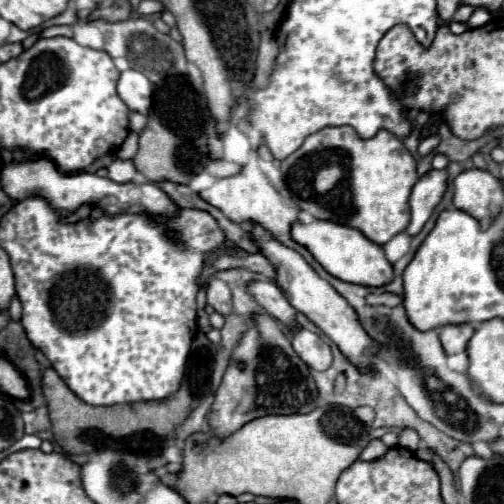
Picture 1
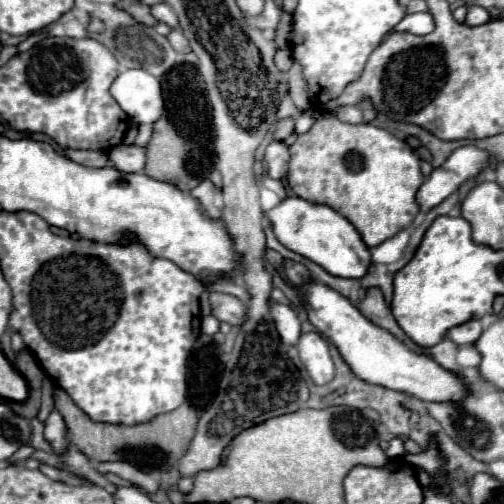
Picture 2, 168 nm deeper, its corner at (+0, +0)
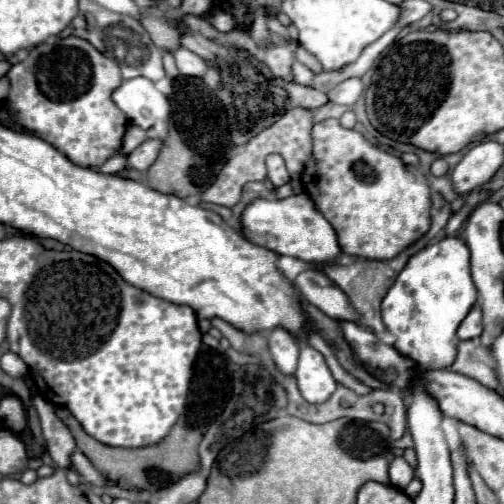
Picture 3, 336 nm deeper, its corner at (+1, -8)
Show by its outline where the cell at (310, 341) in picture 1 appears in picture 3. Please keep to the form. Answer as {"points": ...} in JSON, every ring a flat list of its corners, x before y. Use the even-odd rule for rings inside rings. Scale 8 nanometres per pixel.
{"points":[[301,344,295,376,303,398,311,404,325,402,335,392,335,386,337,386,323,354,311,348,309,344]]}

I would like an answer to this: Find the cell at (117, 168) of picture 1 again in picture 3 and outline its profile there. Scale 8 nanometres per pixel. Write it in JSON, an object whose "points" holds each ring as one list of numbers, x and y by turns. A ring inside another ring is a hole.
{"points":[[145,140,139,148,135,148,129,156,127,156,127,168,145,172,157,158,161,148,161,140]]}

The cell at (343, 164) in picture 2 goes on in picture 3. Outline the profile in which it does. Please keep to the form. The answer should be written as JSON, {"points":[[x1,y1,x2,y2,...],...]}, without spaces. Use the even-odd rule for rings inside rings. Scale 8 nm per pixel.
{"points":[[339,120,315,124,311,136,313,152,305,162,301,184,333,224,345,254,389,260,429,230,431,190,417,168,373,146,363,134,343,128]]}

